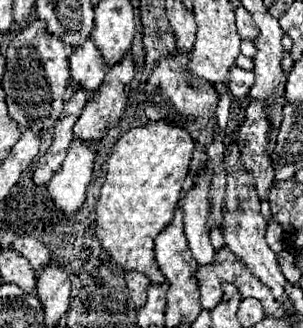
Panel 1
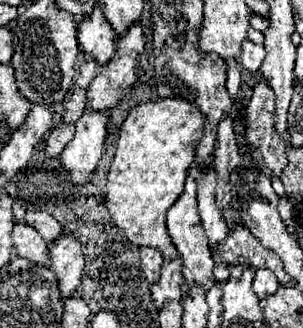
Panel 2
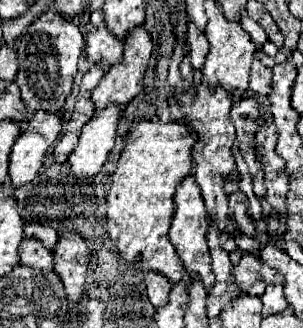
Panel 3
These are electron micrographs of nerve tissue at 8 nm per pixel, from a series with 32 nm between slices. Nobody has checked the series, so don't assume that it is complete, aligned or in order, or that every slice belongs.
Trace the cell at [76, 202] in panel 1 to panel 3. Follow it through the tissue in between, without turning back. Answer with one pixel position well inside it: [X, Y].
[95, 144]

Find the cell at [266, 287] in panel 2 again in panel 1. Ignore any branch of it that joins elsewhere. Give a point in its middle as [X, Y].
[251, 313]

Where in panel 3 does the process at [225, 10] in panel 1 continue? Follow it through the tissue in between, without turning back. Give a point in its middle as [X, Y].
[231, 50]

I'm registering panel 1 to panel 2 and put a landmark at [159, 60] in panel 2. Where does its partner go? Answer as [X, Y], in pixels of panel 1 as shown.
[150, 85]

